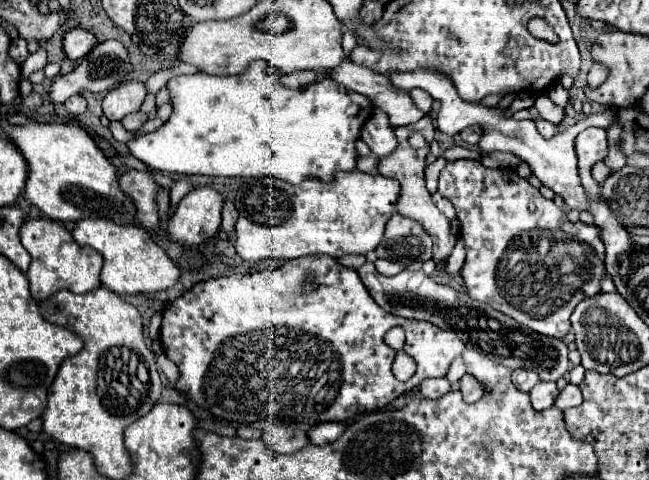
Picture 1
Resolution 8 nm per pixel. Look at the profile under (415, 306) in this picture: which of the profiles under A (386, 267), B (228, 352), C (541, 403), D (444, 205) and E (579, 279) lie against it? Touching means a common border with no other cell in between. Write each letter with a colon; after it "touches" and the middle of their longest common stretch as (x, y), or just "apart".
A: touches (384, 274)
B: touches (405, 317)
C: touches (547, 381)
D: apart
E: touches (511, 318)

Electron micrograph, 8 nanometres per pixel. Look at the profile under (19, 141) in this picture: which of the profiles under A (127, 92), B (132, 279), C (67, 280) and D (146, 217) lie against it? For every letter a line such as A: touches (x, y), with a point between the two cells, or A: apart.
A: apart
B: touches (107, 218)
C: touches (52, 218)
D: touches (129, 200)

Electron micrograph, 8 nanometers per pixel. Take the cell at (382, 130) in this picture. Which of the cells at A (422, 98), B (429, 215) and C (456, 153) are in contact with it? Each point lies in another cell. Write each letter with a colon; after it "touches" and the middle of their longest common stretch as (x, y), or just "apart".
A: apart
B: touches (391, 151)
C: apart

